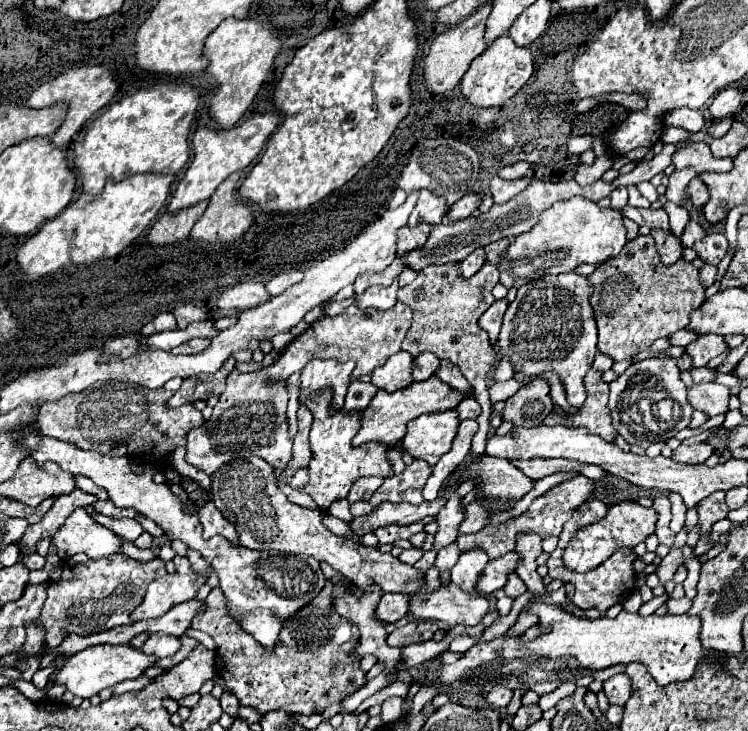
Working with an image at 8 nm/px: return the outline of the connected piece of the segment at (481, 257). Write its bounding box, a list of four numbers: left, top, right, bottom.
[459,249,485,277]

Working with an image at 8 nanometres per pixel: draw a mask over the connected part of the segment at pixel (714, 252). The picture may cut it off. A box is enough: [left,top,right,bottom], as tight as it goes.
[693,233,729,265]

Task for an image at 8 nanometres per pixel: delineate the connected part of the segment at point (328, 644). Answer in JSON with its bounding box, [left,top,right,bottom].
[191,581,367,715]

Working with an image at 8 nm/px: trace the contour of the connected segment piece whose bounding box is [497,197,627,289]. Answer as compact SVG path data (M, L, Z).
M583 197L559 201L541 213L531 231L515 237L501 253L501 261L497 263L501 273L499 281L511 289L543 275L569 273L583 263L605 263L611 255L619 255L625 243L627 231L617 209L601 209L597 203Z

